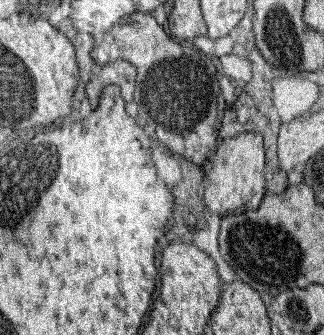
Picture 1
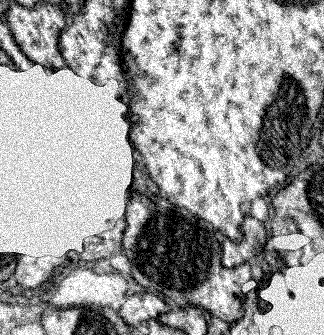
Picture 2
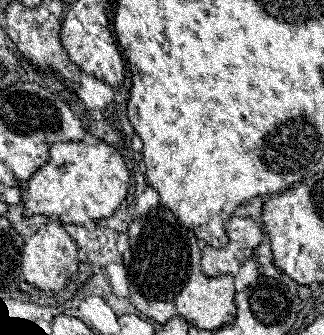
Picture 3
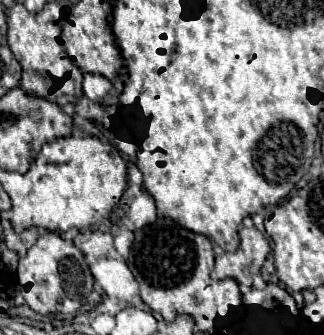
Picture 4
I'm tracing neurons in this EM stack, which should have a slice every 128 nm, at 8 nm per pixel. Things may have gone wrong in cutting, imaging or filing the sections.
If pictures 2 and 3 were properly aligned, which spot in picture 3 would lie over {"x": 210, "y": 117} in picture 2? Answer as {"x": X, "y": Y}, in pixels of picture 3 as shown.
{"x": 209, "y": 111}

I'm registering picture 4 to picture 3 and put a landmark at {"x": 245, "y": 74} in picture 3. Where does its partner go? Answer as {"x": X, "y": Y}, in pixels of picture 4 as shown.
{"x": 244, "y": 72}

